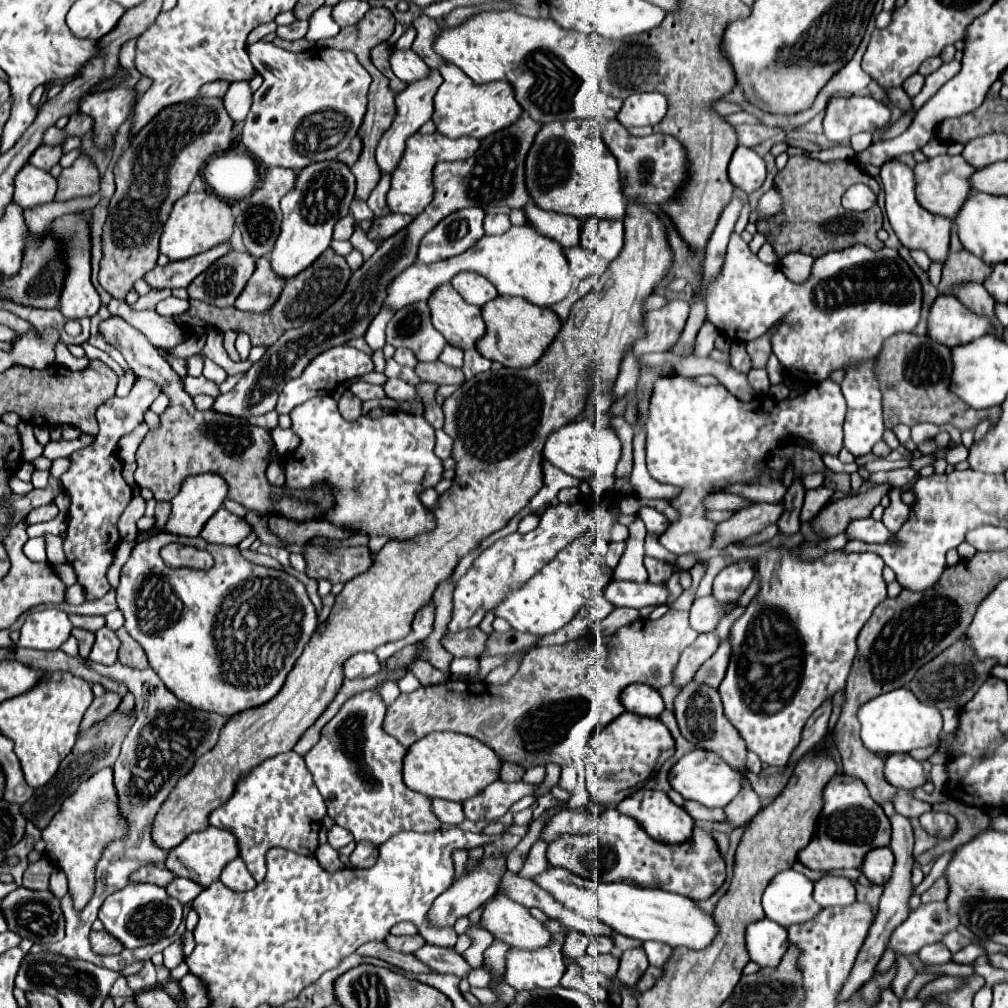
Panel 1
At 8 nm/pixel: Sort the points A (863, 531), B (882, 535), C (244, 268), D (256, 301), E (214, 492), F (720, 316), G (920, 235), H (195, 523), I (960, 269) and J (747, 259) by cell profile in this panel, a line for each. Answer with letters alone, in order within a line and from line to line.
A B
C
D
E H
F J
G
I

